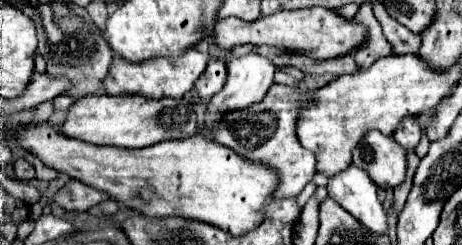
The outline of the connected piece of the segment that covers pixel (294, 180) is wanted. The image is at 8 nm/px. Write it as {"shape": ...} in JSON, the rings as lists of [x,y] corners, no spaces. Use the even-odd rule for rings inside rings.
{"shape":[[[273,84],[263,102],[249,106],[247,110],[229,112],[215,126],[213,136],[223,146],[233,148],[233,152],[241,154],[249,162],[261,162],[273,168],[279,176],[279,188],[273,192],[273,198],[295,198],[299,192],[311,182],[315,176],[315,154],[305,150],[295,134],[299,104],[309,100],[311,92],[303,92],[299,88],[289,88],[281,84]]]}

